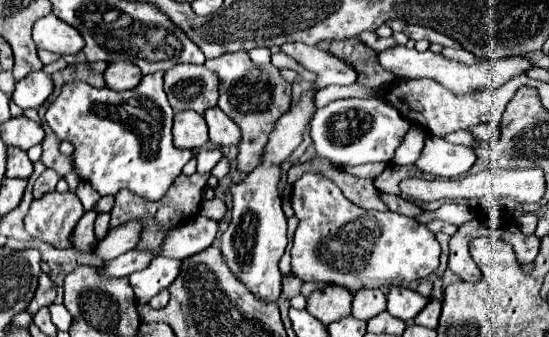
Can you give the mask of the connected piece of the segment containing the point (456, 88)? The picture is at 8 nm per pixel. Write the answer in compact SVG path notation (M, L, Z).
M395 46L391 50L379 52L379 62L383 68L387 68L391 74L399 78L431 78L437 80L439 84L445 84L453 94L465 94L481 88L499 88L513 76L525 74L527 70L533 68L527 56L517 56L517 58L501 58L501 60L481 60L475 64L461 64L455 60L447 60L443 54L433 54L431 50L427 52L417 52L415 48L409 50L405 46Z

